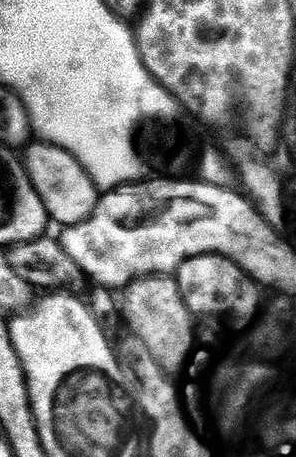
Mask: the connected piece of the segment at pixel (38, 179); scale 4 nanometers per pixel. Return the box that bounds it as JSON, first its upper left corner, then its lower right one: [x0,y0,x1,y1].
[25,141,101,227]

